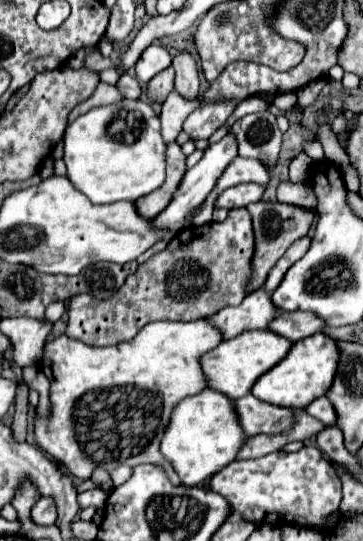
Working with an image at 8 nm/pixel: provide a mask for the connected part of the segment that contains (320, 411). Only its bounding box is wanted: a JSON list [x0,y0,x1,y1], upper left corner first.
[306,396,338,426]

